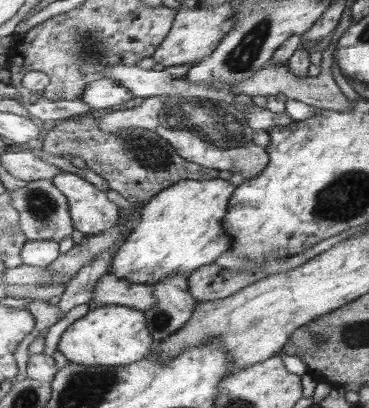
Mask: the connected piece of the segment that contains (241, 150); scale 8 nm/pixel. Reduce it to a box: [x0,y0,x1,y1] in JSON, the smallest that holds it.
[156,126,270,180]

